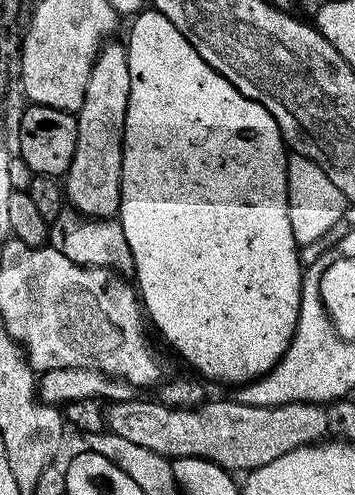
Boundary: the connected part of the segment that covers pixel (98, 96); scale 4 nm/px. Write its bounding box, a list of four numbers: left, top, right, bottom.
[62,40,130,219]

